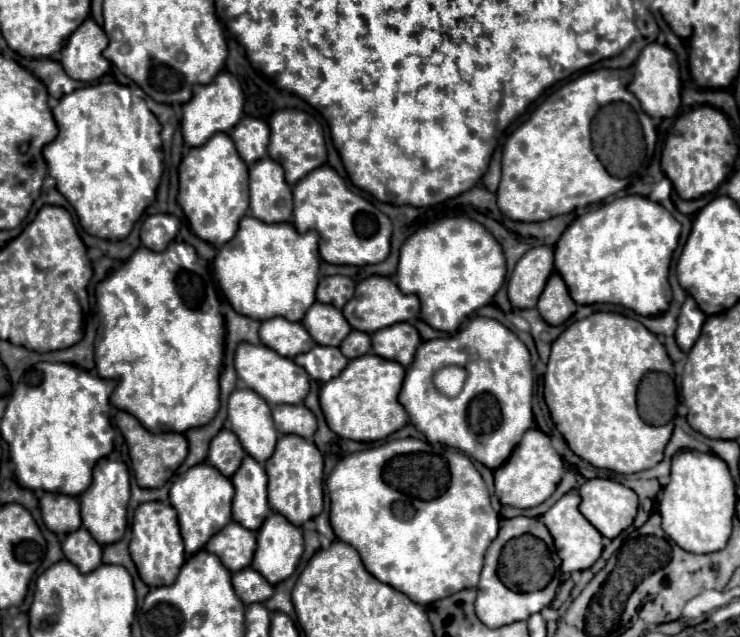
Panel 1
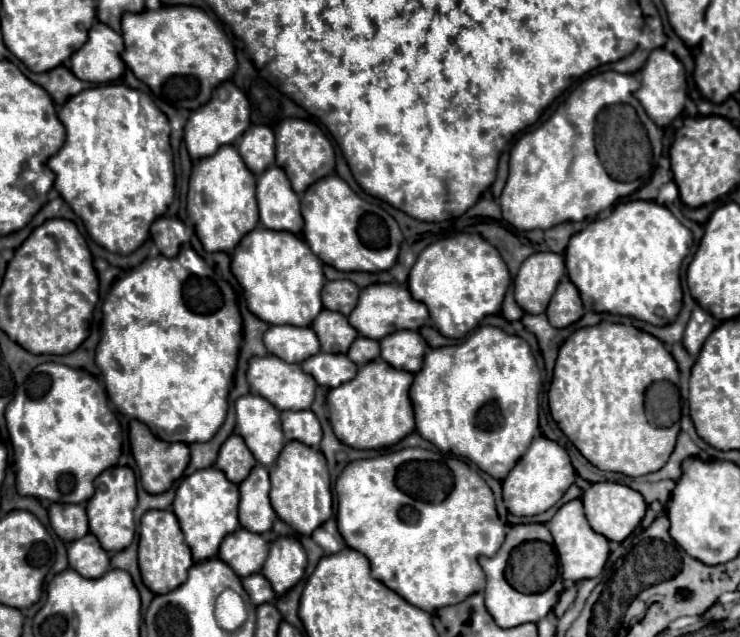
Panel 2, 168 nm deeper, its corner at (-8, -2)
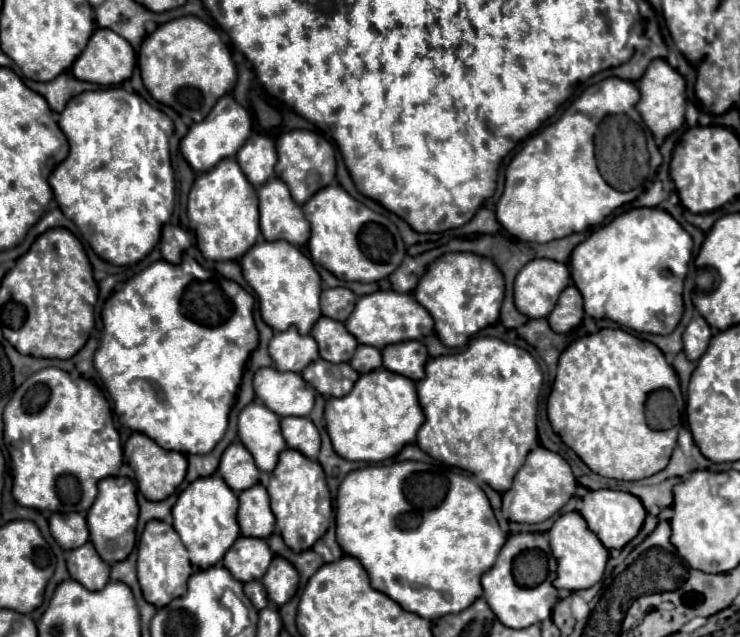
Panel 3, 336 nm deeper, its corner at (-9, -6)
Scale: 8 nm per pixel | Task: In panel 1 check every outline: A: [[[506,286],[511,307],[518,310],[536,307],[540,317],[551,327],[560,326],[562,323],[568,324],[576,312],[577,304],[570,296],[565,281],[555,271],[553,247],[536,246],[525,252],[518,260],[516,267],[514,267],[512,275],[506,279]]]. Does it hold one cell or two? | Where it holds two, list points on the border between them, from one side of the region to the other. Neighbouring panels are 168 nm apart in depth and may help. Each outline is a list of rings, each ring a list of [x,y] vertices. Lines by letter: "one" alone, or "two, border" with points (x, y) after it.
A: two, border (554, 270), (548, 276), (538, 296), (536, 307)

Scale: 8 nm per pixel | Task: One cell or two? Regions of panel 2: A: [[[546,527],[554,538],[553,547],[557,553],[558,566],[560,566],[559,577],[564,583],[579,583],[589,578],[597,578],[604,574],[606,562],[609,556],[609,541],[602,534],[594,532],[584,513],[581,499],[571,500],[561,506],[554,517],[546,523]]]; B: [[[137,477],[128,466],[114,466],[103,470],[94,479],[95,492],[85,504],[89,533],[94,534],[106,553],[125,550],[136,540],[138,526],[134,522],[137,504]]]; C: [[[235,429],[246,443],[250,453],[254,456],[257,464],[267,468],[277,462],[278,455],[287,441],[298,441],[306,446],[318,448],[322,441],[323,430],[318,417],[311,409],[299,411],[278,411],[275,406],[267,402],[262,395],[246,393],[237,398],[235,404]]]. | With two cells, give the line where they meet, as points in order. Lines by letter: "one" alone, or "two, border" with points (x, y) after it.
A: one
B: one
C: two, border (280, 411), (281, 429), (283, 438), (286, 441)

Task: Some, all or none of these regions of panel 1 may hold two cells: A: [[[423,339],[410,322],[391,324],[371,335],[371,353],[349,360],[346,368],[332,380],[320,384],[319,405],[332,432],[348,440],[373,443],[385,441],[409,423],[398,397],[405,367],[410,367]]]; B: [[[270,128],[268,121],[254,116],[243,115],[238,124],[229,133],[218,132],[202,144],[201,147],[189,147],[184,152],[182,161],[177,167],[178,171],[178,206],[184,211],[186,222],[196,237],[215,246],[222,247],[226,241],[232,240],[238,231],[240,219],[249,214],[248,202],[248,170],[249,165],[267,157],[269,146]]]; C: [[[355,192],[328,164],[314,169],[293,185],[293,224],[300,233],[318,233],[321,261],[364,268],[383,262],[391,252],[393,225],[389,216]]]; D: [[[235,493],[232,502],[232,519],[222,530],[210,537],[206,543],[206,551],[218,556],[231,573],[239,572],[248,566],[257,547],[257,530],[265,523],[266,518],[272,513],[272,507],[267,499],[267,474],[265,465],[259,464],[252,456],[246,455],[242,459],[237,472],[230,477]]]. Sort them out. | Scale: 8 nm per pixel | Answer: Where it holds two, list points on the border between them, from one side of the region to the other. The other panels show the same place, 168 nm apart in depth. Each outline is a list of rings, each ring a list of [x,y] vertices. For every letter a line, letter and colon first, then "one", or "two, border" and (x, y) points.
A: two, border (372, 351), (383, 358), (397, 361), (404, 367)
B: two, border (229, 133), (229, 138), (233, 142), (237, 154), (248, 165)
C: one
D: two, border (231, 521), (237, 521), (244, 527), (256, 532)

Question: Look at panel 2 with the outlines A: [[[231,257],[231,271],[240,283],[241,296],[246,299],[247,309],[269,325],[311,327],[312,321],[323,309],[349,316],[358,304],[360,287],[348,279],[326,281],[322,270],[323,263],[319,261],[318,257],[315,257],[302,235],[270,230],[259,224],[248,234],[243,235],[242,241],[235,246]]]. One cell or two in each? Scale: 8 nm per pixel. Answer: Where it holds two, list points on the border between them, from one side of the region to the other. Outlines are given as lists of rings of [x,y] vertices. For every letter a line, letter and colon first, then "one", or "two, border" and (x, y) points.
A: two, border (327, 281), (320, 291), (323, 308)

